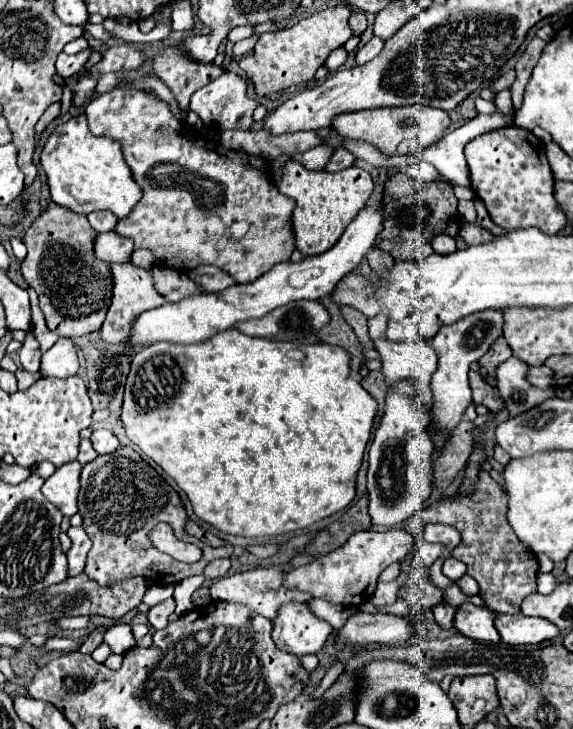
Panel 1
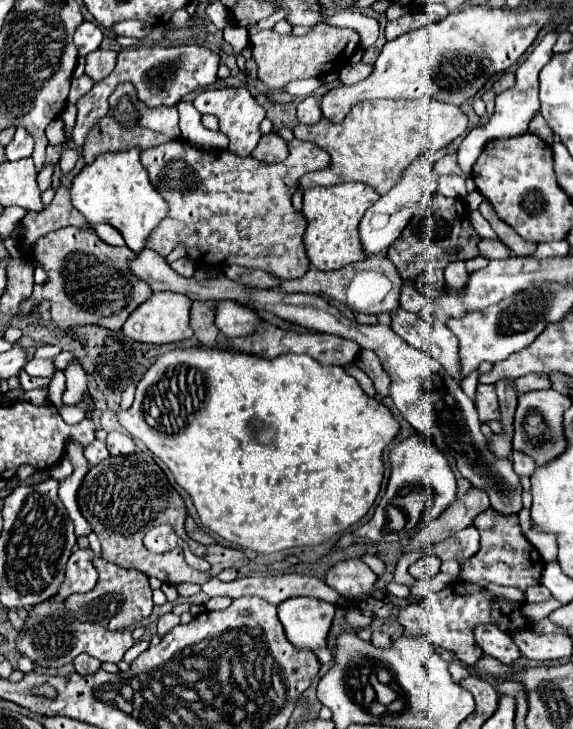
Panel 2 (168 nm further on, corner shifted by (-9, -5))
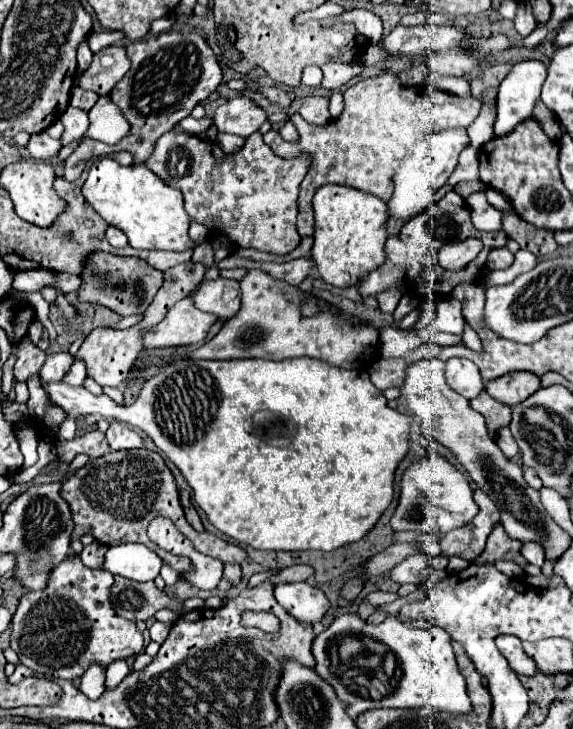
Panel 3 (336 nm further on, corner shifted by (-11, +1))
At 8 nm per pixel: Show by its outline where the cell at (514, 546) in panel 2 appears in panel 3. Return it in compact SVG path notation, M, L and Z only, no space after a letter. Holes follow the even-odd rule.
M497 524L495 530L491 532L491 536L487 538L487 546L485 546L483 554L479 558L475 558L475 562L493 566L495 560L513 560L521 568L525 568L529 562L523 562L523 558L519 554L519 546L521 546L521 542L515 542L513 538L507 538L507 532L503 530L503 526Z

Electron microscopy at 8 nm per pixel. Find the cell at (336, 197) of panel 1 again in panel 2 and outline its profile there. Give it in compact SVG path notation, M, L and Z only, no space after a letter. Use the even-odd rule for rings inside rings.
M347 182L337 186L313 186L303 194L303 214L309 222L305 230L305 248L311 266L319 270L337 270L345 264L363 260L363 248L357 234L357 224L365 210L379 200L379 194L363 182Z

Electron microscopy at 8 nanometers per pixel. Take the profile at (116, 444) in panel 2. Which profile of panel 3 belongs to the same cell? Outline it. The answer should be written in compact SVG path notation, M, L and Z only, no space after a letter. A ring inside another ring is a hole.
M111 422L107 430L107 440L109 440L111 450L133 450L133 448L143 446L141 436L123 422Z

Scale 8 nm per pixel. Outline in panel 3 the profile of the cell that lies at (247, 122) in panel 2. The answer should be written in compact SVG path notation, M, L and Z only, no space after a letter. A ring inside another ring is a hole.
M237 96L219 106L213 120L219 132L247 138L259 130L259 126L267 120L267 114L249 98Z

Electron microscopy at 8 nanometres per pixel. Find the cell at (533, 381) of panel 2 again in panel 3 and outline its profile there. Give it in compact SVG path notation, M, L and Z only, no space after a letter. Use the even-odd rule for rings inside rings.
M527 372L505 374L503 378L491 380L485 384L485 392L501 404L515 406L527 400L535 390L539 390L539 376Z

